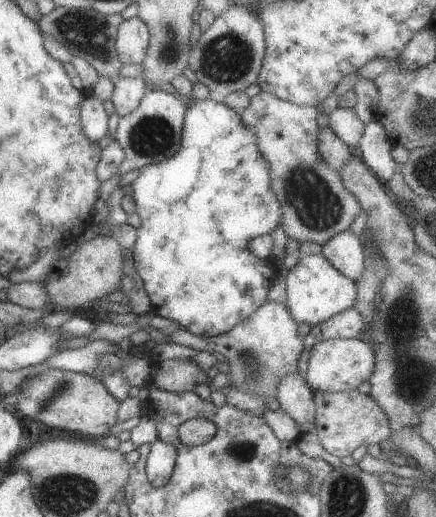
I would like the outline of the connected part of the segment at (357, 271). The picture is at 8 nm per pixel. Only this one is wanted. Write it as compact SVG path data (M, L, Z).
M349 228L321 243L321 247L320 255L347 279L355 282L363 273L364 249L360 239Z

